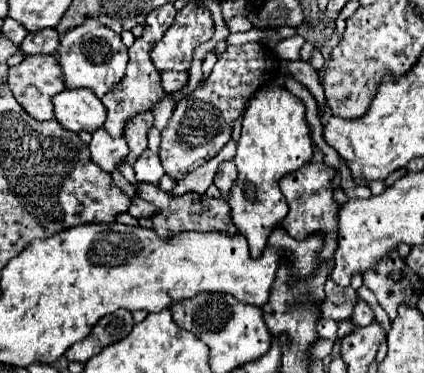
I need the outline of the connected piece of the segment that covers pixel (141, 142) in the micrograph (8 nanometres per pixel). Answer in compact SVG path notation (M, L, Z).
M140 112L124 124L124 138L128 142L130 154L124 160L120 160L120 164L134 164L136 156L142 154L142 150L146 150L146 132L148 128L152 128L152 122L152 112Z

